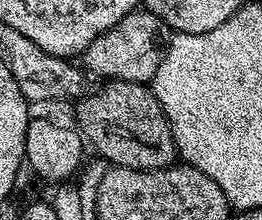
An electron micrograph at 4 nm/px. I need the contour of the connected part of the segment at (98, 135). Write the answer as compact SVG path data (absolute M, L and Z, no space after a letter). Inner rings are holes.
M107 80L101 86L98 96L83 98L75 107L76 127L85 143L115 168L156 170L175 163L174 135L153 91L147 85L123 80Z

